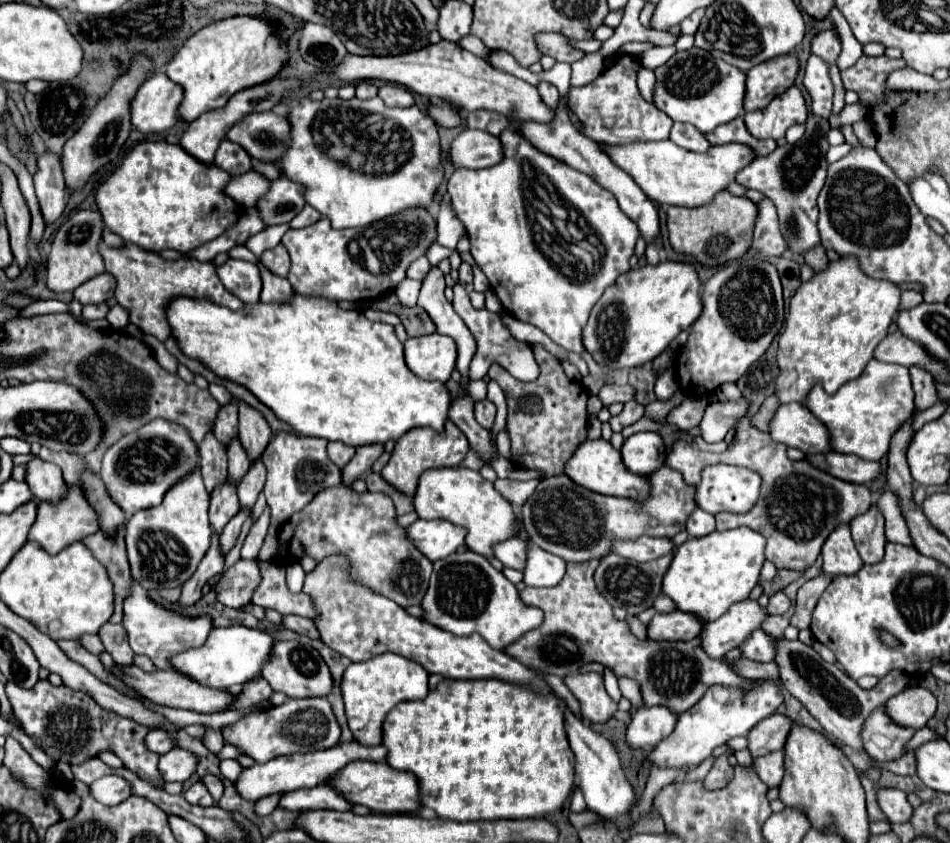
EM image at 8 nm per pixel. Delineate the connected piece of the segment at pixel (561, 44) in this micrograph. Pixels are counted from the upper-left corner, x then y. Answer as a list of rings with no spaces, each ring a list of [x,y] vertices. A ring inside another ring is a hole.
[[[543,33],[543,35],[535,35],[535,43],[539,47],[539,51],[543,51],[543,55],[553,57],[555,61],[565,61],[565,63],[573,63],[579,61],[585,53],[579,49],[573,49],[567,43],[567,37],[559,35],[559,33]]]

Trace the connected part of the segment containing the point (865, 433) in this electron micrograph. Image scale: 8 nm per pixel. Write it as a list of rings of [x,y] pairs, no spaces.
[[[871,359],[865,371],[837,393],[829,395],[821,387],[813,387],[807,407],[831,431],[831,443],[837,453],[853,453],[867,461],[879,461],[887,455],[891,435],[913,415],[913,389],[909,369],[901,365]]]

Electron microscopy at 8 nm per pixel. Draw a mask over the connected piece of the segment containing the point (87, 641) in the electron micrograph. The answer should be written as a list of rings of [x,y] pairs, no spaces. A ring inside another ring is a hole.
[[[83,635],[83,637],[79,637],[79,643],[81,643],[87,651],[91,651],[93,655],[99,655],[99,653],[103,651],[103,645],[101,645],[101,641],[99,641],[97,635]]]

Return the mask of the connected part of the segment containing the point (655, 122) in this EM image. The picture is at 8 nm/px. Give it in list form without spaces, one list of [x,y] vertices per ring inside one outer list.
[[[615,55],[613,67],[603,71],[595,81],[585,87],[569,91],[569,109],[583,125],[581,133],[597,143],[623,145],[633,141],[661,141],[669,137],[673,119],[663,115],[655,105],[647,103],[637,89],[637,71],[641,67],[635,55]]]

